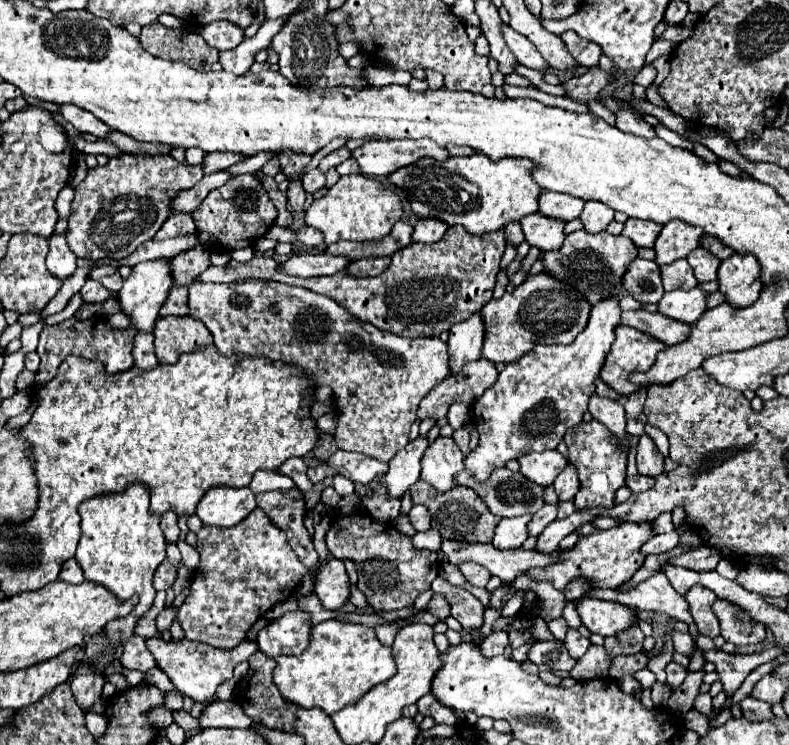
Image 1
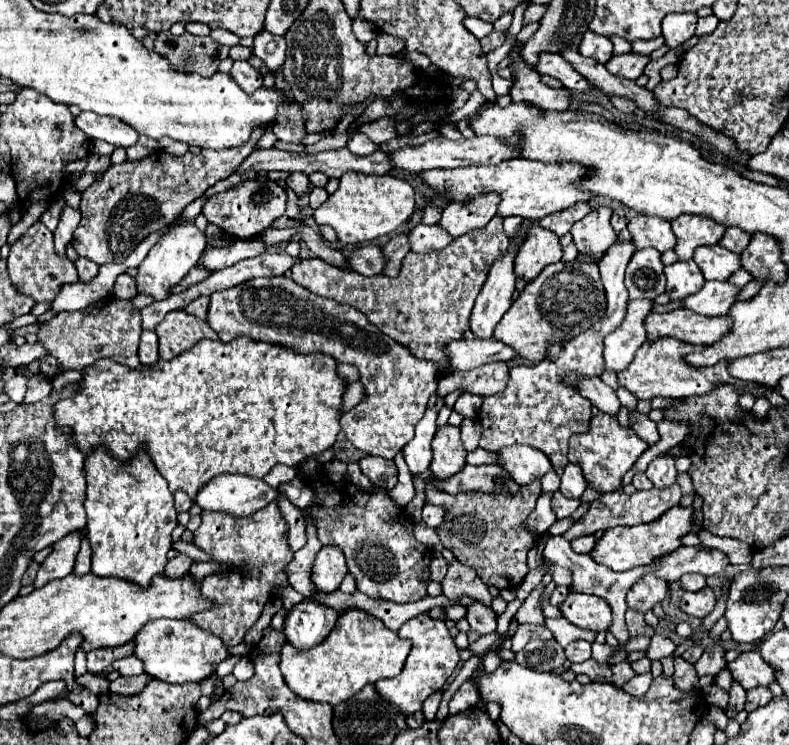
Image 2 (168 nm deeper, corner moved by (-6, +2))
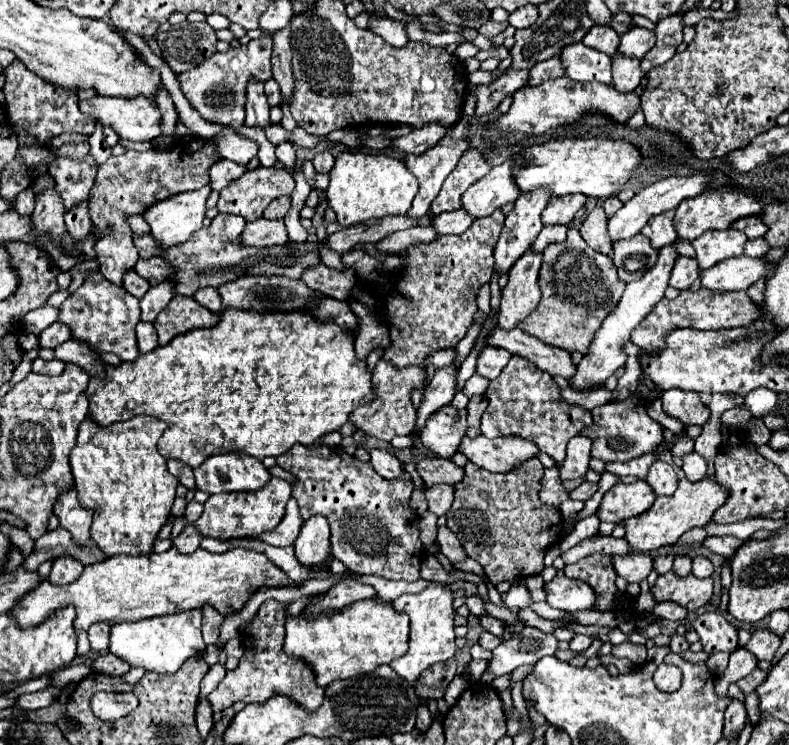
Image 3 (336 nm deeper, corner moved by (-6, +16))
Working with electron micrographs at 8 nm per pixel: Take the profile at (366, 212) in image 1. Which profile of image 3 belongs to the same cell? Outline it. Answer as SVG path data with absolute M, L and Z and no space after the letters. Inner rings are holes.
M356 152L340 154L336 166L330 172L330 186L326 190L328 204L338 216L338 224L348 228L370 218L384 218L394 214L406 214L418 192L418 180L408 172L404 162L390 154Z

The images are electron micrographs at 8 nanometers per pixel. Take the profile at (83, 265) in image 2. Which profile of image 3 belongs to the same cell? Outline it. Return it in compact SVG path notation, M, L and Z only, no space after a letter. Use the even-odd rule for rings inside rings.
M88 200L72 206L66 212L66 228L74 240L82 240L92 230L92 220L88 216Z

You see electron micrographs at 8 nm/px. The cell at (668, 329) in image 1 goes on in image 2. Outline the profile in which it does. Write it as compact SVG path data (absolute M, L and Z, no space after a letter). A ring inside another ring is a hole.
M678 308L672 312L652 312L646 318L646 334L650 340L670 336L696 346L708 346L718 342L730 330L730 320L726 316L706 318L694 314L692 310Z

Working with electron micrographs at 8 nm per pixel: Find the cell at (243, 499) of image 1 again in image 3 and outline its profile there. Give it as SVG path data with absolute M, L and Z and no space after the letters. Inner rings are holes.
M226 452L208 456L194 470L196 488L208 494L260 490L272 476L266 466L246 452Z

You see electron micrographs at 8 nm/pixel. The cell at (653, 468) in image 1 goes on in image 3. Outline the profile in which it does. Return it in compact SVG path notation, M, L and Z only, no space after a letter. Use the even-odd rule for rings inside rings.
M656 460L648 470L646 482L648 486L652 486L652 492L656 496L670 496L678 486L678 476L672 464Z

